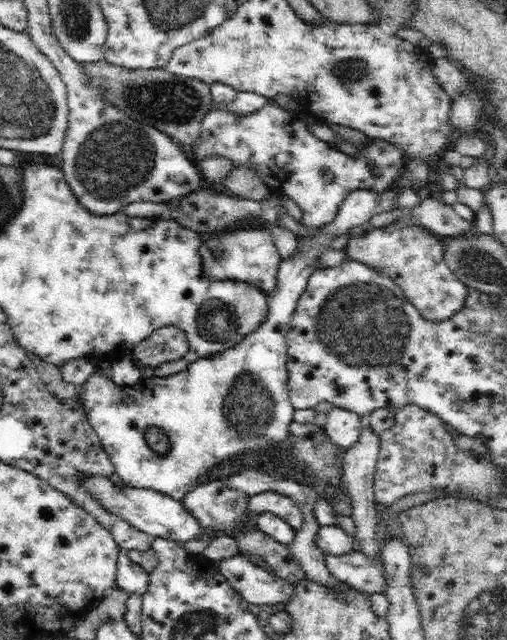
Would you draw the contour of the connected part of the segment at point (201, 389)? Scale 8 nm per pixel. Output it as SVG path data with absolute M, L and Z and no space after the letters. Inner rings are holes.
M408 158L396 186L390 187L384 192L376 193L376 191L368 189L350 191L350 194L347 194L342 201L335 219L323 227L321 233L313 237L299 237L294 258L290 256L290 260L283 260L278 268L278 274L276 274L274 290L265 294L268 310L266 310L264 320L256 326L256 330L246 334L236 346L208 357L199 358L191 362L186 370L176 374L167 377L153 375L148 379L141 379L140 382L131 386L114 383L102 368L96 367L90 378L80 387L80 399L85 406L89 423L100 437L101 444L115 467L115 473L124 481L124 485L156 490L176 501L183 501L190 490L194 490L201 484L198 480L200 476L205 478L210 476L213 466L252 450L258 452L260 448L268 448L268 446L288 438L288 425L293 421L295 408L287 393L289 372L285 338L291 329L292 313L300 295L306 288L307 279L318 267L317 263L322 252L330 248L330 244L336 236L346 235L348 230L368 222L374 214L394 209L394 198L400 194L400 190L410 188L413 191L419 191L429 184L430 161L435 158ZM148 426L155 426L163 430L168 437L169 447L166 454L157 454L148 447L146 435L144 435Z

